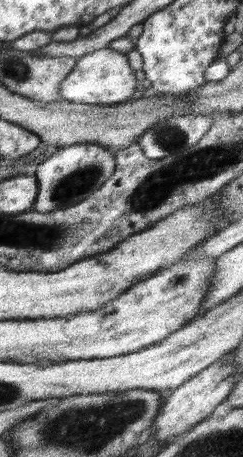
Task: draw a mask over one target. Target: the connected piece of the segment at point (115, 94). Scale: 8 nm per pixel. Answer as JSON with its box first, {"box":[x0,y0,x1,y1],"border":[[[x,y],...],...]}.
{"box":[60,46,137,105],"border":[[[109,46],[85,54],[79,57],[73,71],[67,75],[66,80],[60,87],[60,95],[63,100],[87,103],[117,105],[119,102],[129,101],[137,86],[137,76],[129,68],[127,56],[119,54],[119,51],[111,49]]]}

